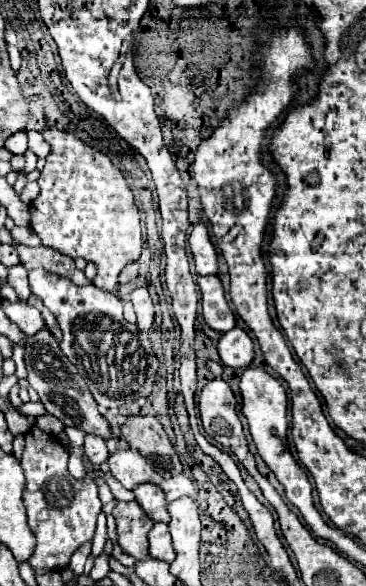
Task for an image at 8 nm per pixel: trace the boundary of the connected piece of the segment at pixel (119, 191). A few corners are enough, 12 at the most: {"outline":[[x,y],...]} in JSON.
{"outline":[[66,130],[30,204],[40,244],[94,262],[120,288],[140,258],[122,170]]}

